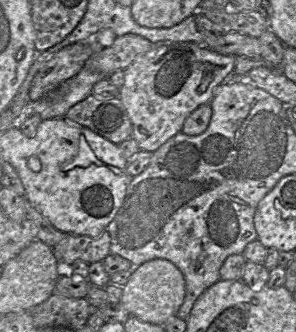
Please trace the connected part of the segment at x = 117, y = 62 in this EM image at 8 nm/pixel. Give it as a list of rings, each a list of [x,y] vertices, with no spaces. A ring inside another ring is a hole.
[[[132,33],[124,34],[124,35],[122,35],[122,36],[117,36],[111,46],[102,48],[100,51],[94,52],[94,53],[92,54],[92,56],[86,61],[83,69],[89,69],[89,70],[91,70],[91,71],[100,72],[100,73],[104,74],[104,75],[107,77],[107,76],[109,76],[111,73],[113,73],[114,71],[126,69],[126,68],[135,60],[136,57],[138,57],[138,56],[140,56],[140,55],[143,55],[143,54],[151,51],[152,49],[154,49],[154,48],[156,48],[156,47],[158,47],[158,46],[160,46],[160,45],[162,45],[162,44],[171,44],[171,43],[152,43],[152,42],[150,42],[149,40],[147,40],[147,39],[145,39],[145,38],[143,38],[143,37],[141,37],[141,36],[139,36],[139,35],[136,35],[136,34],[132,34]]]

